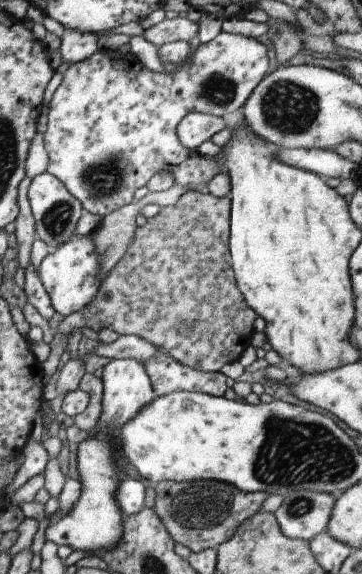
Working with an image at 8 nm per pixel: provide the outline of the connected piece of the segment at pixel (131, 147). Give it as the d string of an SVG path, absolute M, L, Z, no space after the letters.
M219 32L213 39L206 43L199 44L194 54L185 57L181 61L181 66L175 67L173 71L169 73L153 71L140 63L139 60L134 59L131 54L118 55L113 51L97 51L91 55L85 57L77 63L71 64L68 69L64 71L61 83L54 91L50 102L48 103L48 111L46 114L46 128L42 133L42 143L45 151L47 152L47 167L45 167L45 173L57 177L63 187L81 203L81 209L83 213L93 213L93 215L99 215L100 218L117 211L120 207L127 205L133 201L133 195L137 189L147 185L149 179L161 171L165 173L171 173L174 181L179 185L185 185L189 187L189 190L204 191L208 181L217 175L220 168L217 167L217 163L212 159L203 159L195 153L184 151L181 148L179 139L177 139L176 131L179 121L185 117L188 113L202 113L214 116L222 116L230 111L241 107L245 103L245 99L249 97L251 90L263 79L263 75L267 73L267 67L269 67L269 61L267 61L267 47L251 37L243 37L243 35L233 35L232 33Z

